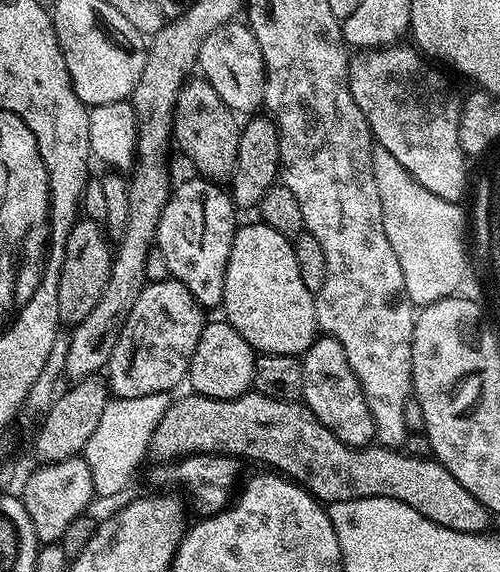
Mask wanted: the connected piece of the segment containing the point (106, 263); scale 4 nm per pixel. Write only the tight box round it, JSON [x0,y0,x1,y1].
[56,217,112,328]

